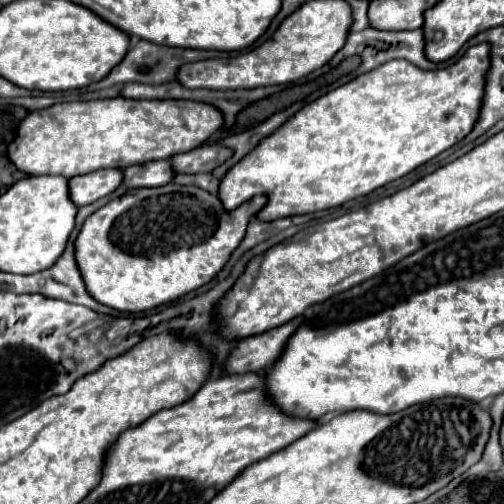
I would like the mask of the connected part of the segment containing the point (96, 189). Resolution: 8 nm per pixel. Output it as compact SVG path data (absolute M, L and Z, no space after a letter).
M101 169L95 173L69 179L69 191L71 191L73 203L83 207L83 205L95 203L101 197L111 195L121 183L123 183L121 169Z

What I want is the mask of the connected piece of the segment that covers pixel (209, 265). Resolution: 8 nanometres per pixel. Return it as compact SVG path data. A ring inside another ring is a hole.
M163 185L131 189L123 197L109 201L85 223L75 241L75 257L85 279L87 291L99 303L117 311L139 313L155 309L163 303L175 301L205 283L209 283L229 261L231 253L245 237L245 229L253 215L257 215L267 203L265 195L257 195L245 201L241 207L227 211L217 195L203 191L195 185Z

